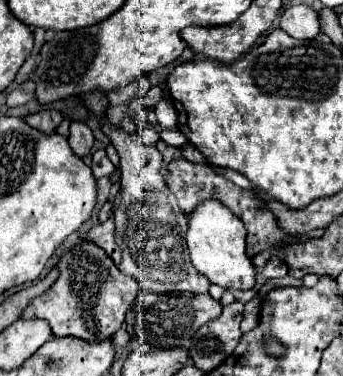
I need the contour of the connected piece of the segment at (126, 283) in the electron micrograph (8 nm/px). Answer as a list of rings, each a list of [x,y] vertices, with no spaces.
[[[85,241],[77,243],[69,253],[65,253],[57,267],[61,271],[59,279],[47,293],[35,297],[25,307],[23,319],[45,319],[57,337],[73,335],[87,341],[103,341],[105,337],[115,335],[125,321],[127,311],[141,293],[139,283],[133,277],[123,275],[103,249]]]

